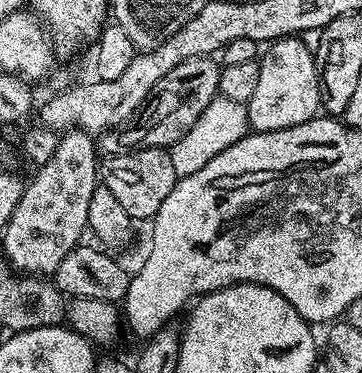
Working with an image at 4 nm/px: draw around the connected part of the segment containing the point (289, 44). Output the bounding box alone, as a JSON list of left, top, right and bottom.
[247,37,321,134]

